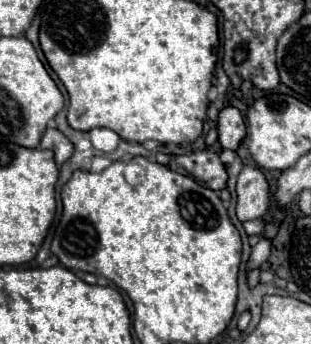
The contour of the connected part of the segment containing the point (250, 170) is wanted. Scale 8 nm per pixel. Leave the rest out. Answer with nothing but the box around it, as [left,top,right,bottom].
[237,167,269,219]

